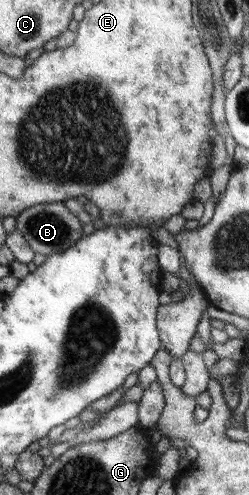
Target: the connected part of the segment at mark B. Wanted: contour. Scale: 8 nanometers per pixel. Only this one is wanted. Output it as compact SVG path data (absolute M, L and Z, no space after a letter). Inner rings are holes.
M46 202L28 207L16 217L16 230L27 240L29 247L35 253L51 255L69 249L84 234L83 224L79 222L75 213L72 213L64 202Z

